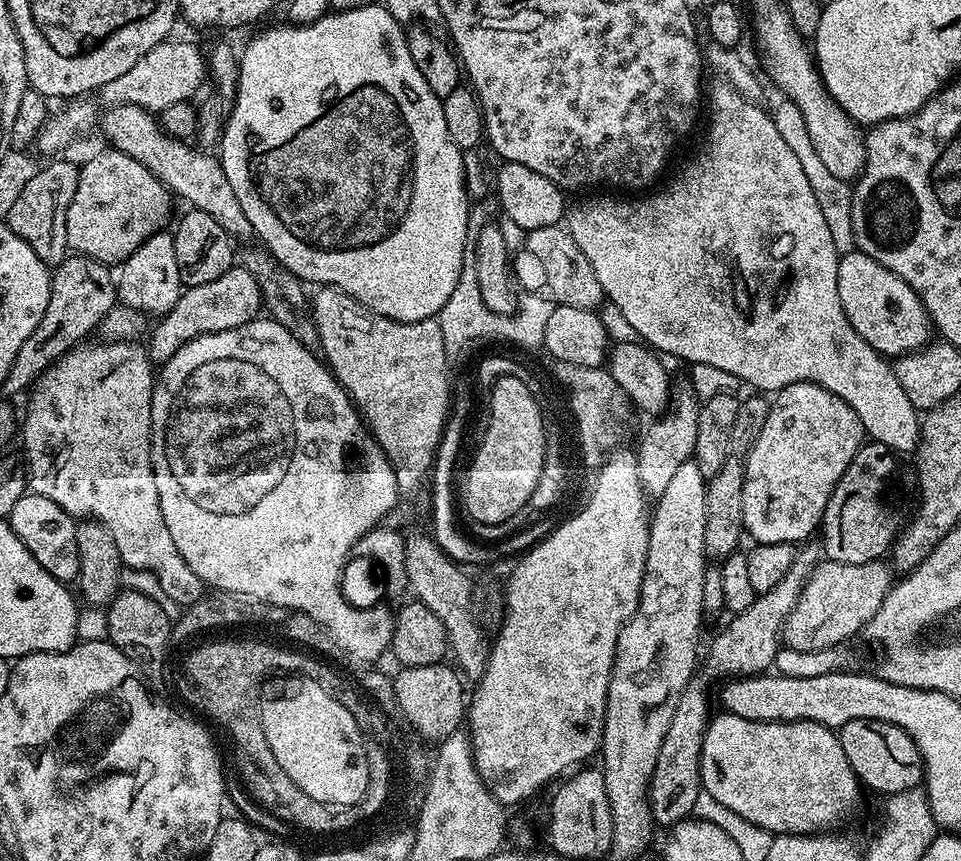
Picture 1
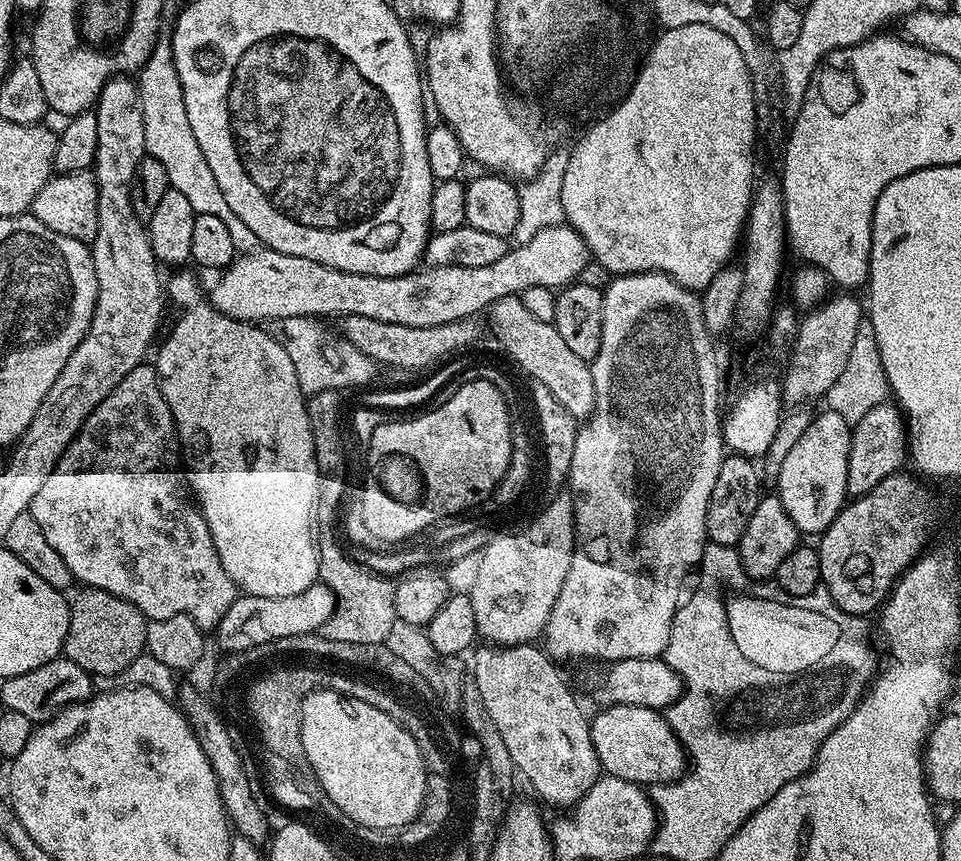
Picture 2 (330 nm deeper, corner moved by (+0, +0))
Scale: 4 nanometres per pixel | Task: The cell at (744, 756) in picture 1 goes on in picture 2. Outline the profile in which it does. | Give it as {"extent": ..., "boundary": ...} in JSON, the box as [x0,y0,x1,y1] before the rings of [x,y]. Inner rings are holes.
{"extent":[590,704,686,786],"boundary":[[[610,704],[599,711],[590,720],[592,741],[600,759],[600,767],[607,775],[641,786],[669,784],[684,775],[686,753],[663,711],[625,704]]]}

